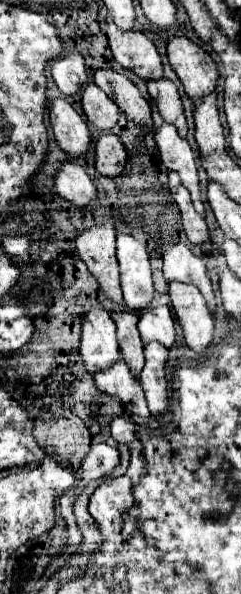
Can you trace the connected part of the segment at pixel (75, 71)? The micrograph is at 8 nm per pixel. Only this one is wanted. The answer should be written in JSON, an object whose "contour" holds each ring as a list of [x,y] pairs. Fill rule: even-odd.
{"contour":[[[73,51],[65,57],[51,61],[51,77],[55,79],[57,87],[65,95],[75,95],[79,91],[79,87],[87,81],[85,63],[83,63],[81,53]]]}

